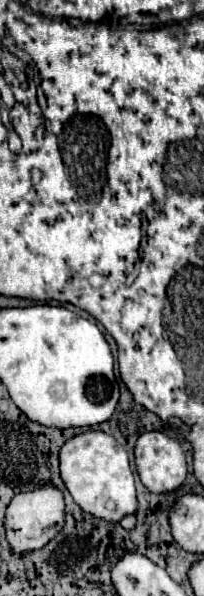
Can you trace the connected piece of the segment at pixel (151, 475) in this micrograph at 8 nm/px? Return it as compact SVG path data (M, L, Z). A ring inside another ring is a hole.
M145 431L135 443L135 469L153 493L175 491L187 477L181 445L161 431Z

